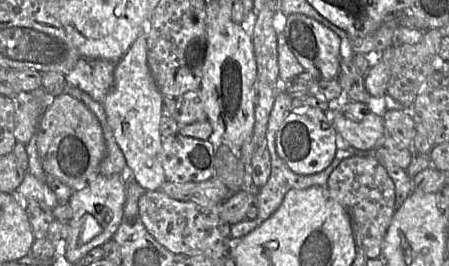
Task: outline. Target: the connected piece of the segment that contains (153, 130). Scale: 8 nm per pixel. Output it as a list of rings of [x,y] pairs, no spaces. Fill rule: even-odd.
[[[139,36],[117,62],[114,85],[103,106],[117,144],[127,162],[129,174],[145,190],[159,190],[167,180],[162,165],[163,137],[160,132],[163,94],[147,64],[147,36]]]

